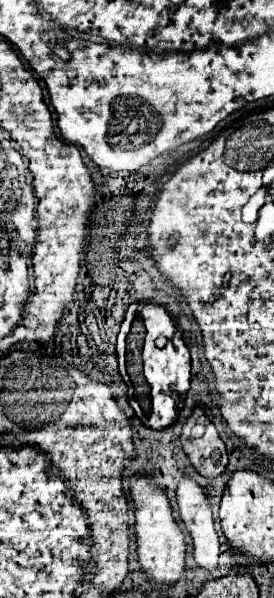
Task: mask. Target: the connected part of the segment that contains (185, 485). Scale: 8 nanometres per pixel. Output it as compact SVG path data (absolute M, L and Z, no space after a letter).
M187 475L177 487L177 505L181 521L193 539L193 557L197 567L209 573L215 571L221 551L211 515L211 503L203 489Z

